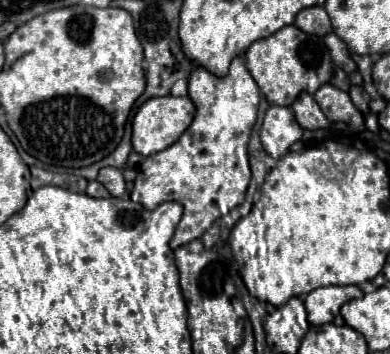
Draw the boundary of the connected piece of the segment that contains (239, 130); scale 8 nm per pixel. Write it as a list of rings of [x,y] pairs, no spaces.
[[[237,56],[231,62],[229,74],[223,78],[211,74],[203,66],[197,66],[189,76],[189,98],[197,108],[191,126],[173,146],[145,158],[137,170],[135,188],[131,192],[131,200],[149,210],[169,200],[183,204],[183,218],[169,242],[173,250],[201,238],[201,234],[219,216],[227,214],[245,200],[245,190],[251,180],[247,142],[257,120],[259,88],[245,68],[245,60]]]

